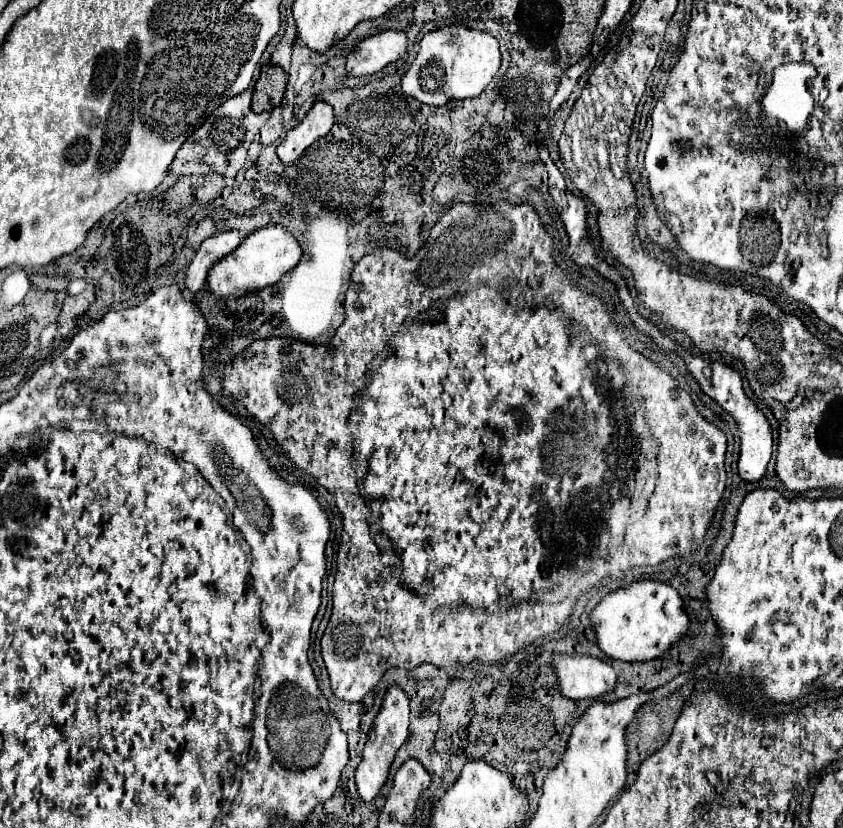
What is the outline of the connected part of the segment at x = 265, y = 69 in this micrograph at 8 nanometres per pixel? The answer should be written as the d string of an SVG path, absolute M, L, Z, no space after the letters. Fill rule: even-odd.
M265 63L261 67L261 75L253 89L253 99L251 99L253 111L261 113L261 111L269 111L281 105L285 85L287 85L285 71L275 63Z

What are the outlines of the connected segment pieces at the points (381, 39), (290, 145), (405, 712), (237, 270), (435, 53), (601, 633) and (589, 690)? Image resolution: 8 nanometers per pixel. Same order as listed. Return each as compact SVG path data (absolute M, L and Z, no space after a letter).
M381 31L361 39L345 59L349 75L373 75L385 65L397 61L407 49L403 31Z
M315 101L305 119L287 131L283 143L277 147L277 155L281 161L291 163L301 157L301 153L313 145L319 137L325 137L333 127L333 107L325 101Z
M393 685L393 687L387 691L387 695L385 695L385 699L383 699L383 705L381 705L381 711L379 711L379 715L375 717L375 723L373 723L375 739L365 745L363 761L361 761L361 765L357 767L357 771L355 771L357 791L359 791L359 797L361 797L365 803L373 801L373 799L379 795L381 787L385 785L385 781L387 781L387 777L389 777L389 767L391 767L391 763L393 763L393 759L395 759L395 753L399 751L399 747L405 743L405 739L407 739L407 735L409 735L407 727L409 727L409 699L407 699L407 695L403 693L401 687Z
M277 225L261 227L261 229L253 231L251 235L247 235L235 251L231 251L223 259L219 259L209 269L207 291L211 291L215 297L227 297L227 295L243 297L247 293L261 291L273 283L277 283L287 271L291 271L299 263L301 255L303 255L303 251L289 231L285 231L283 227L277 227Z
M447 25L429 31L419 41L419 53L407 73L403 75L403 91L417 101L433 107L441 107L451 99L479 97L483 89L491 83L493 75L501 65L501 53L497 39L479 29L469 29L463 25Z
M637 581L609 593L591 613L597 643L605 655L621 661L651 661L663 655L689 629L689 617L679 593L659 581Z
M589 655L555 657L553 667L559 679L561 695L567 699L595 699L611 693L617 683L615 669L609 663Z

